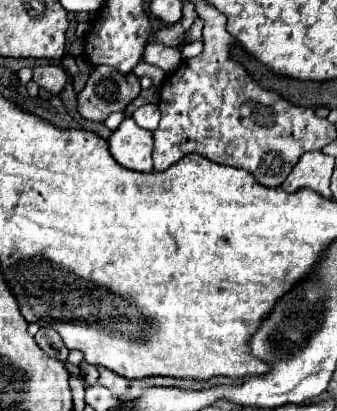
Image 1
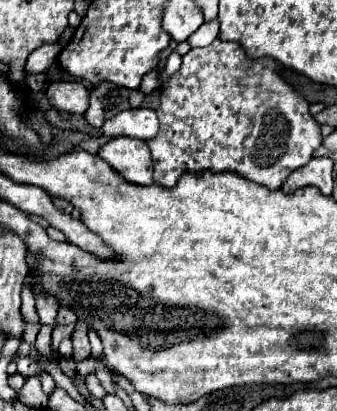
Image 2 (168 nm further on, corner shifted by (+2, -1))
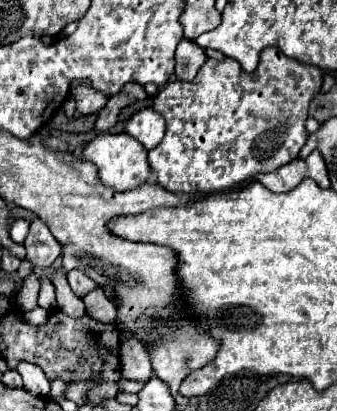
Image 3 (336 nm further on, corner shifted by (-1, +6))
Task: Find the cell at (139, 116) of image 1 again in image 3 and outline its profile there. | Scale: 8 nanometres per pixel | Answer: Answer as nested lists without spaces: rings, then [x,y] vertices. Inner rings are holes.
[[[143,108],[125,124],[125,132],[139,140],[145,150],[153,150],[165,136],[165,120],[153,108]]]

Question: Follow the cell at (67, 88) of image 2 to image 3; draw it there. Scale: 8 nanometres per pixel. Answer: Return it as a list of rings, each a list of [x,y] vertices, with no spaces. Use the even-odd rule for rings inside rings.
[[[85,84],[77,86],[71,92],[71,96],[77,102],[77,112],[79,114],[97,114],[103,108],[103,104],[107,104],[107,100],[109,100],[103,92],[95,90],[91,86],[85,86]]]

